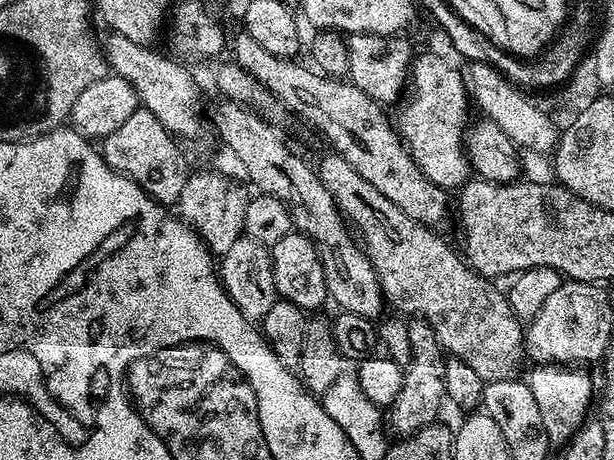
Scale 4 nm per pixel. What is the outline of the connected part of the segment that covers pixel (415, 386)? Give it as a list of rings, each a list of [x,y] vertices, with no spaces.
[[[413,318],[405,324],[405,337],[411,346],[411,358],[405,368],[403,386],[395,397],[395,402],[387,409],[387,428],[394,437],[404,438],[415,434],[423,426],[434,423],[438,419],[437,411],[441,408],[441,400],[446,399],[443,386],[443,370],[447,359],[439,338],[435,338],[435,330],[426,320]]]

